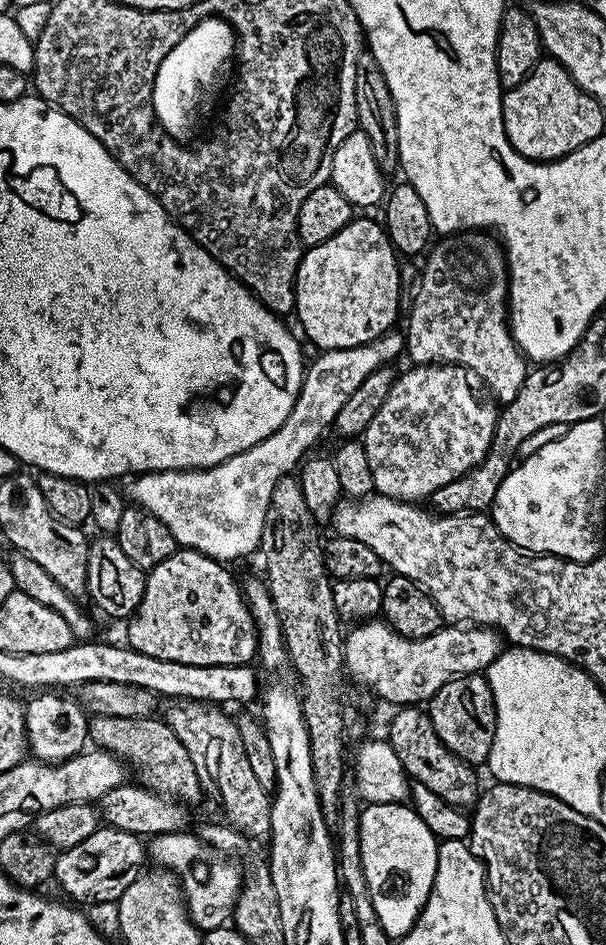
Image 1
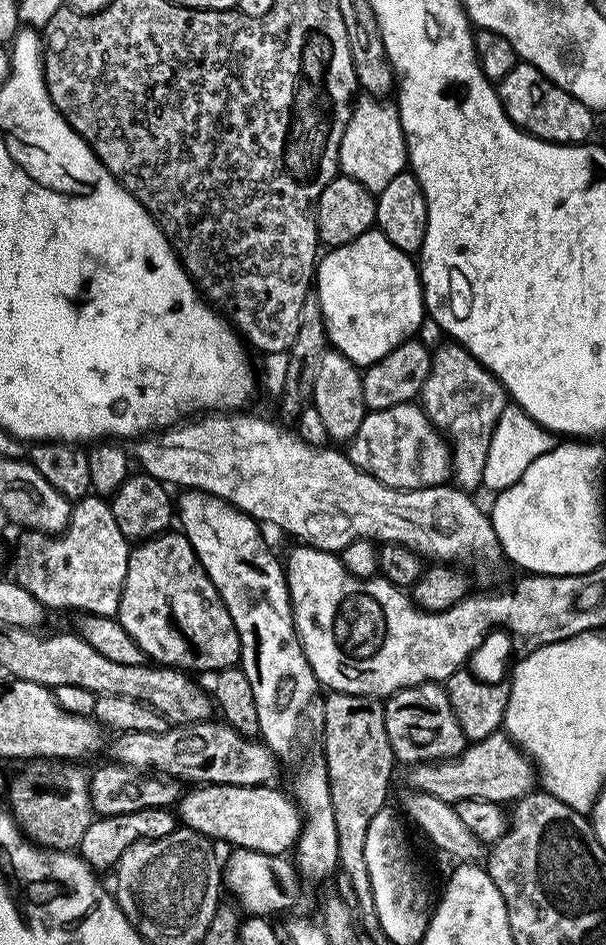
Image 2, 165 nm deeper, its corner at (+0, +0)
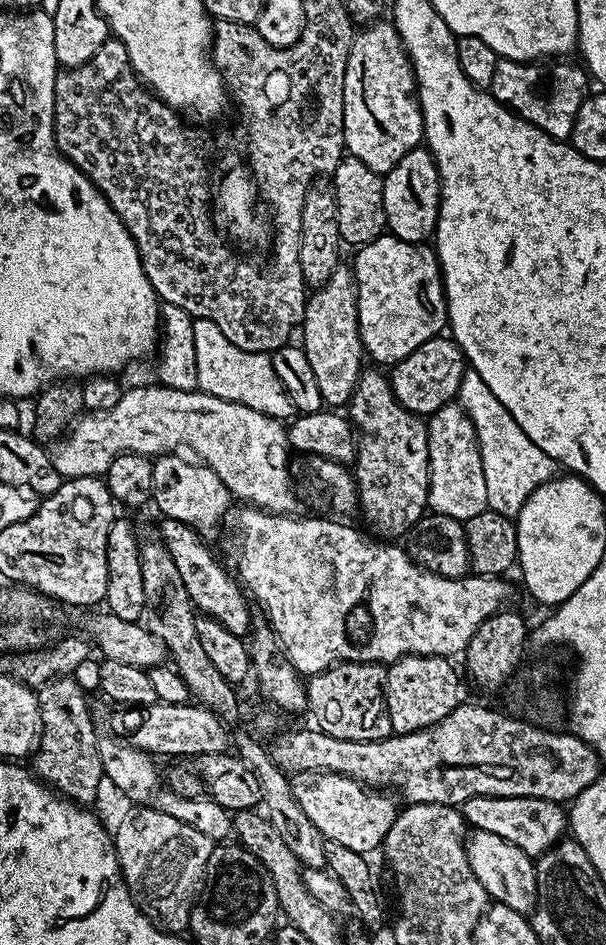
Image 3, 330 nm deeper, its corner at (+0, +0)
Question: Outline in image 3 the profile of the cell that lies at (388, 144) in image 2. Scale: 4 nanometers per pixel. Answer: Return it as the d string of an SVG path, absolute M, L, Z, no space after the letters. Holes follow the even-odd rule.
M380 23L367 25L352 38L344 79L344 147L347 155L366 162L370 170L383 174L389 172L407 152L421 147L424 115L420 109L420 97L416 95L416 75L408 61L404 43L396 32L396 25Z

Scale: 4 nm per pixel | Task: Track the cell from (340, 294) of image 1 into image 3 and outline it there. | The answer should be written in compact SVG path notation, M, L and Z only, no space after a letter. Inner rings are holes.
M385 234L376 240L371 240L369 244L359 245L356 256L356 264L354 263L354 271L356 274L356 309L358 310L358 322L360 323L360 340L364 343L364 351L369 357L372 356L377 365L391 366L399 362L402 358L406 358L406 354L414 354L414 350L418 350L418 346L422 346L422 342L432 340L435 336L441 335L445 331L448 323L448 299L444 296L444 280L440 277L440 260L437 258L435 251L427 243L411 244L405 240L399 240L397 236Z

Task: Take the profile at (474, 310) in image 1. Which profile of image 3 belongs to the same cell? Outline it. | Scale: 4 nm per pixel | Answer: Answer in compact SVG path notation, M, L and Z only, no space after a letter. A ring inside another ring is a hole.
M458 402L442 406L427 417L426 423L430 446L429 509L463 521L474 518L474 514L489 511L486 498L486 474L482 474L482 454L478 446L474 422L470 422L464 407Z

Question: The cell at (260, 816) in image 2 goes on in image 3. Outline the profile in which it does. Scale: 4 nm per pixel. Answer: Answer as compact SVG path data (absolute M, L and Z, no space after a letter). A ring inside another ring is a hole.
M298 772L291 777L293 796L302 811L314 822L325 840L333 840L355 852L372 854L383 845L390 826L396 821L398 804L384 790L359 784L354 778L333 772Z

